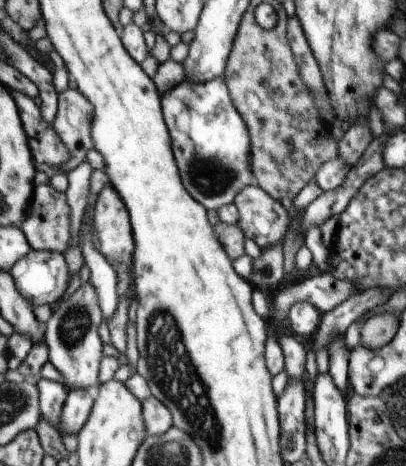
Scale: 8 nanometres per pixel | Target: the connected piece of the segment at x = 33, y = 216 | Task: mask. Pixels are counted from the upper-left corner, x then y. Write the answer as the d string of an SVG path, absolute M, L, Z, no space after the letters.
M48 182L36 188L36 195L22 225L34 250L48 250L65 254L72 247L72 205L68 201L68 193L58 191Z

